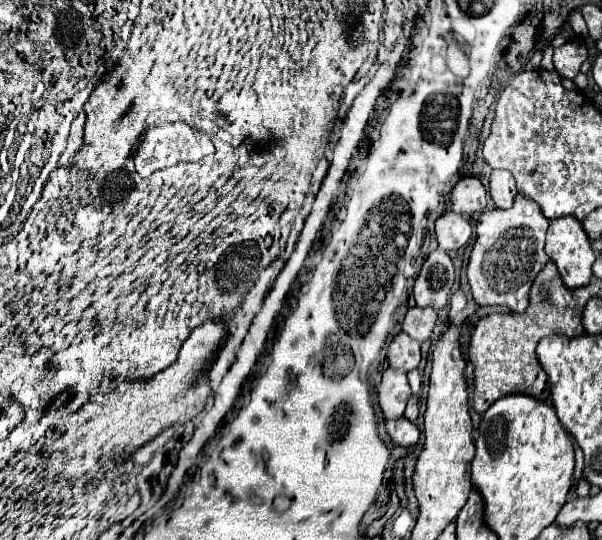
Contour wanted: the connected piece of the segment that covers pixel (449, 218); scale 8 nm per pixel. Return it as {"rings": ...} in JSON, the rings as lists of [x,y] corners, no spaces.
{"rings":[[[446,212],[436,220],[436,236],[440,250],[454,252],[468,244],[472,236],[472,226],[464,214]]]}

